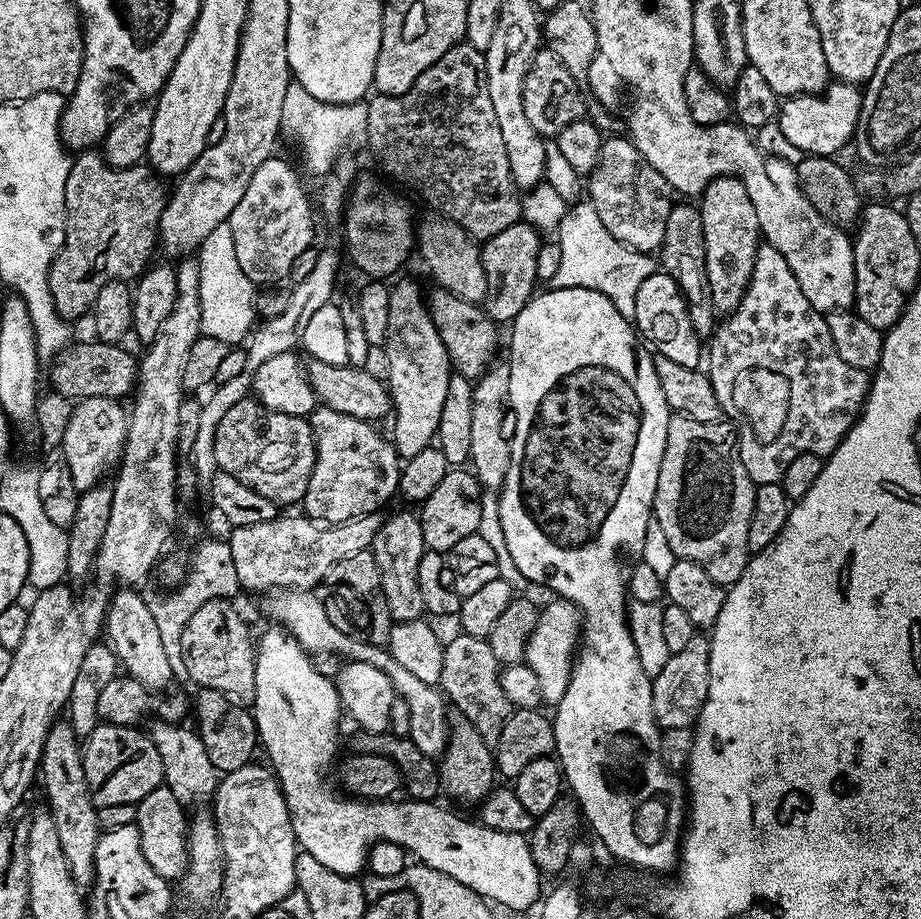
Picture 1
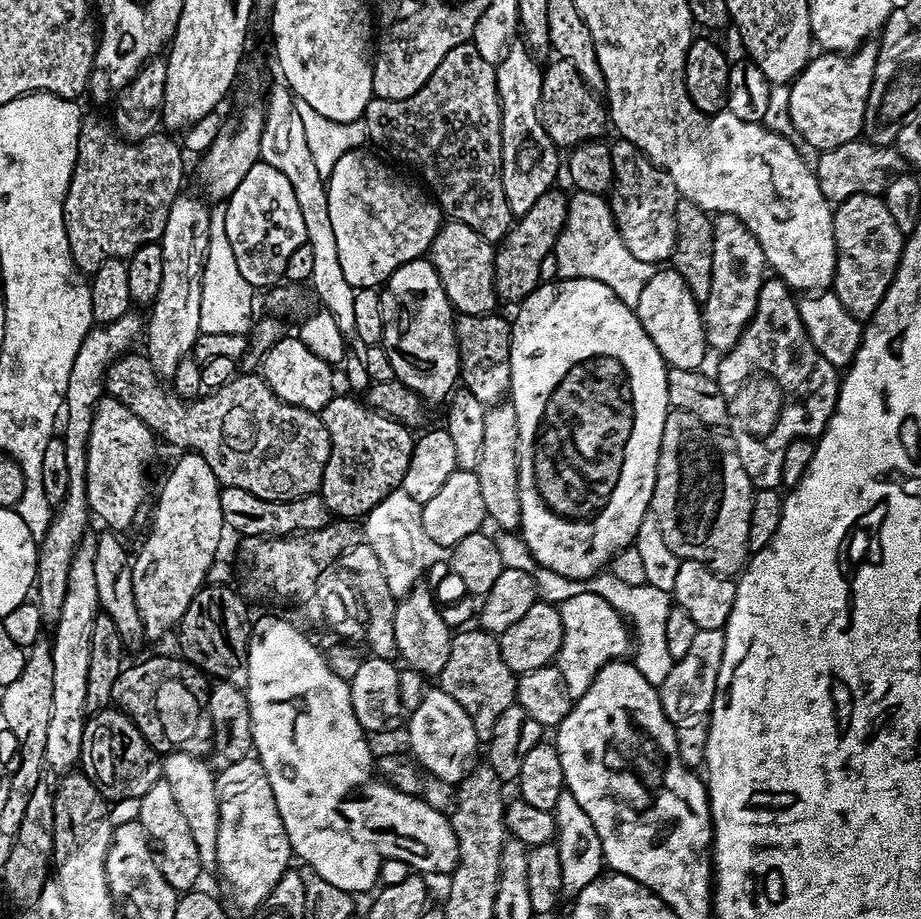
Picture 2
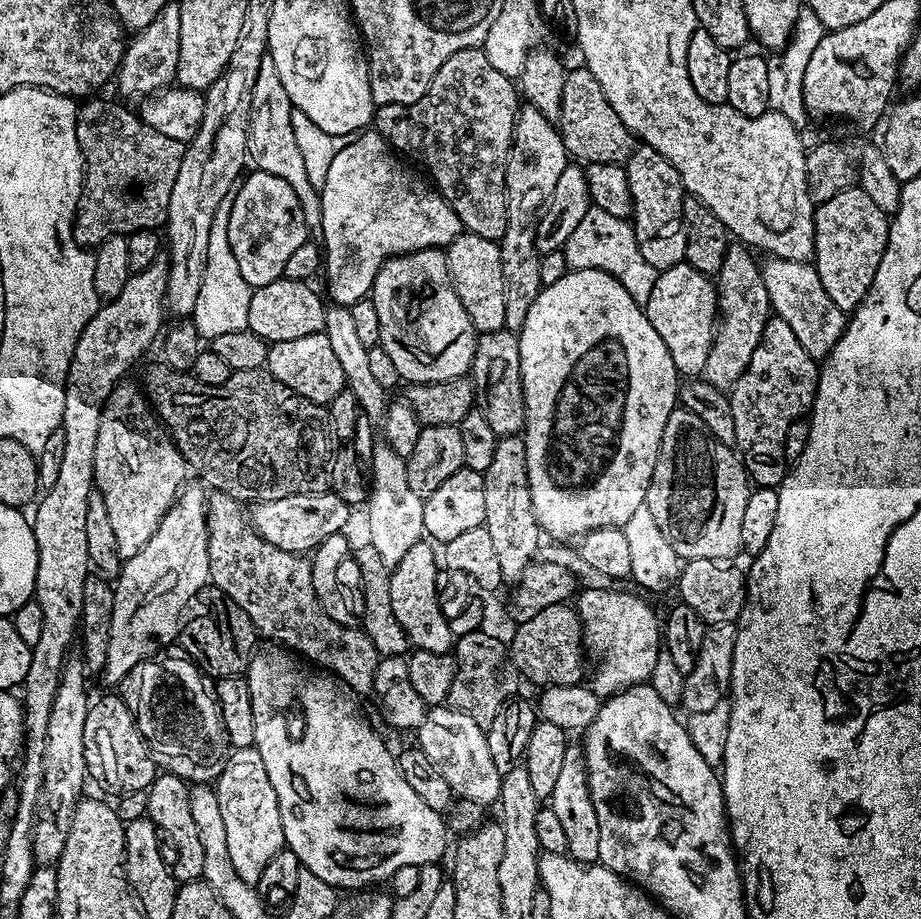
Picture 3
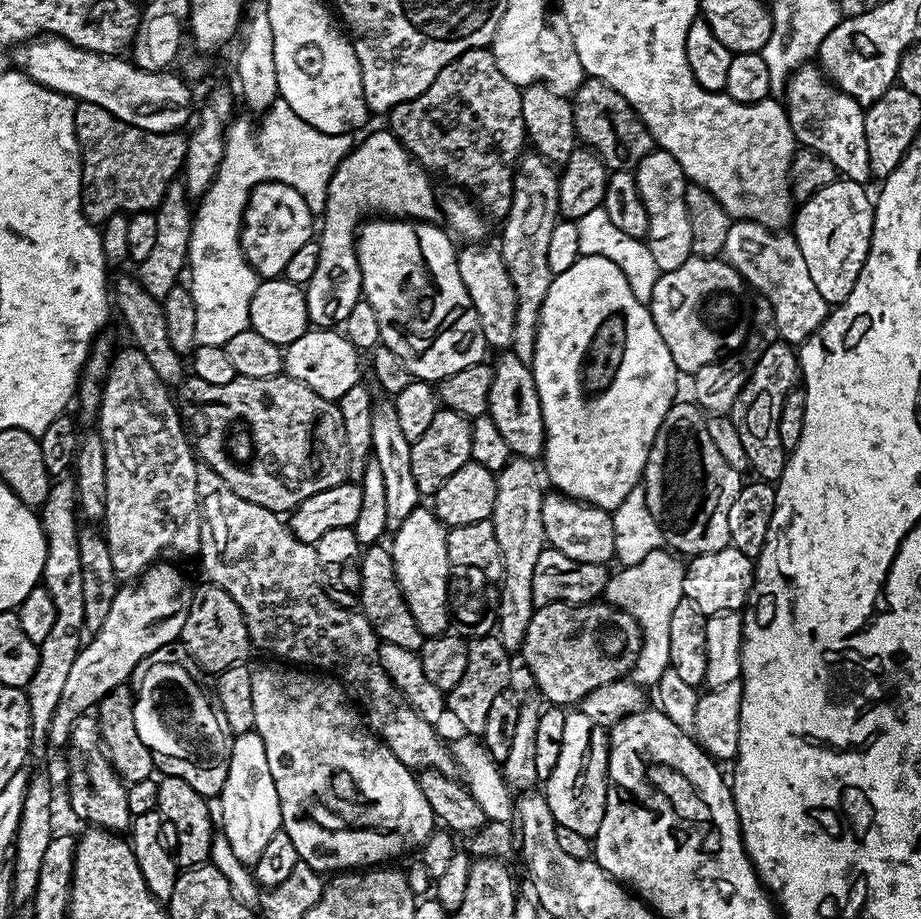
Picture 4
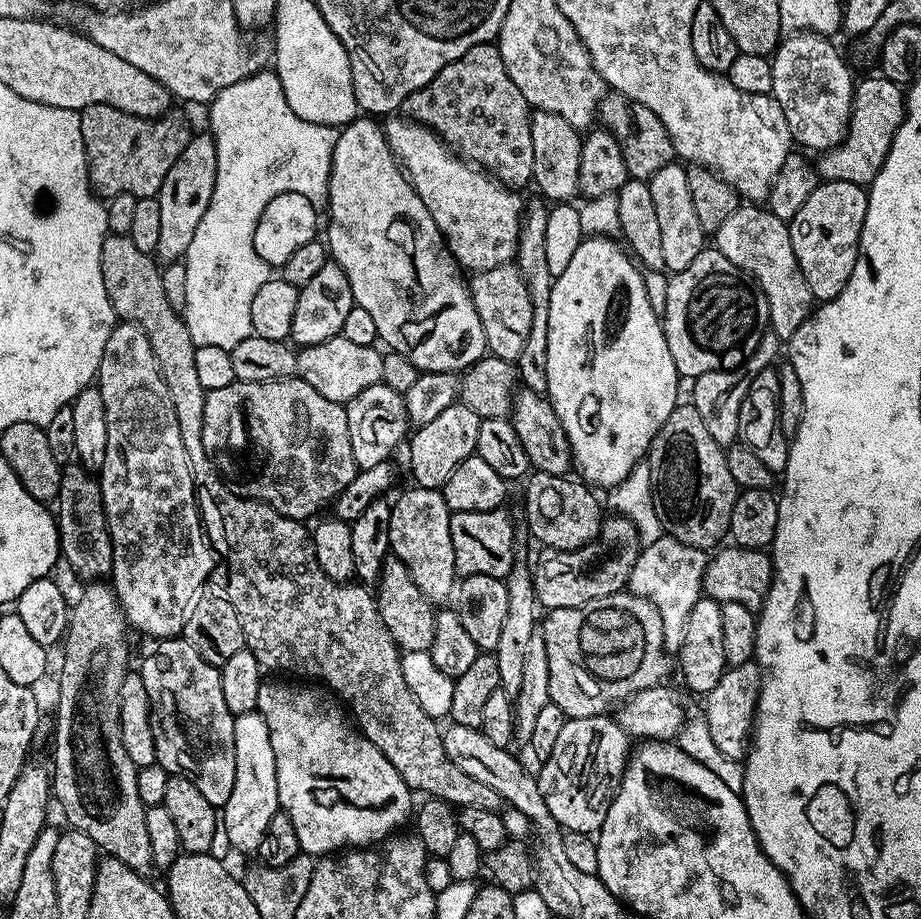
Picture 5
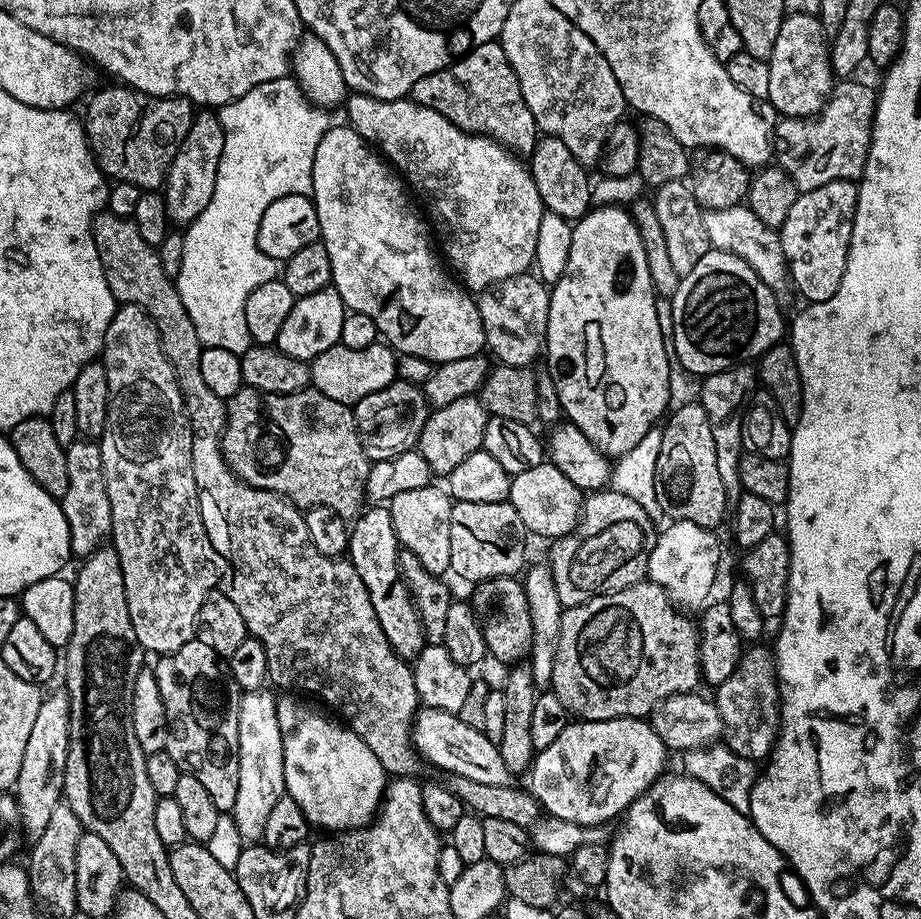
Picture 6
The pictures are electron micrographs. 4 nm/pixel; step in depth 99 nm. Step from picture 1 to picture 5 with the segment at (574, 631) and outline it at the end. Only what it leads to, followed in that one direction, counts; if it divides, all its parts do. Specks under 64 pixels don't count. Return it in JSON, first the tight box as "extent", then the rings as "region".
{"extent":[627,534,708,653],"region":[[[664,534],[653,544],[641,547],[634,570],[630,570],[627,591],[646,598],[658,610],[664,627],[664,647],[669,653],[679,653],[682,630],[686,630],[686,618],[690,618],[694,602],[698,602],[702,595],[702,581],[708,562],[705,549],[683,544]]]}

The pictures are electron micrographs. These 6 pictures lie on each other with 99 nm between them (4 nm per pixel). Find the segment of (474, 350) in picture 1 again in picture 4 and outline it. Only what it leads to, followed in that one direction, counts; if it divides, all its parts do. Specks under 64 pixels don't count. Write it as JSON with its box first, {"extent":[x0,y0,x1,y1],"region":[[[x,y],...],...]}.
{"extent":[486,350,544,460],"region":[[[510,350],[501,351],[497,356],[500,357],[492,364],[486,415],[494,422],[494,426],[498,426],[513,456],[536,460],[544,454],[544,423],[542,402],[538,402],[538,386],[534,386],[534,374],[530,364],[517,358]]]}

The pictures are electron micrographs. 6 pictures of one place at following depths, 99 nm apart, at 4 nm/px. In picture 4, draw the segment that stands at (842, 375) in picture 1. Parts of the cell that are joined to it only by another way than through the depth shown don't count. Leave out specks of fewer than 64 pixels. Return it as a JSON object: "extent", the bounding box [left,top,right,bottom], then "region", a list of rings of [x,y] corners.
{"extent":[730,343,800,482],"region":[[[772,343],[758,358],[749,380],[742,386],[730,411],[730,418],[738,430],[738,438],[742,438],[742,446],[746,449],[748,467],[753,473],[756,471],[755,475],[765,482],[779,480],[784,469],[786,453],[782,438],[778,438],[778,418],[786,398],[797,387],[800,379],[800,362],[793,345]]]}

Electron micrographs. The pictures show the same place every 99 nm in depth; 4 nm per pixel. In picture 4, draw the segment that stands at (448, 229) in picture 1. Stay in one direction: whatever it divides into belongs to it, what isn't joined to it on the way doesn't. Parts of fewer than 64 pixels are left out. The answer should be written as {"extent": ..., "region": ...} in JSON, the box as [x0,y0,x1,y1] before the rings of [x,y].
{"extent":[455,246,514,350],"region":[[[464,246],[455,257],[458,262],[460,284],[466,286],[466,294],[471,308],[476,312],[476,322],[482,326],[485,345],[489,349],[508,350],[512,347],[514,333],[514,282],[506,270],[499,247],[480,248],[484,246]]]}

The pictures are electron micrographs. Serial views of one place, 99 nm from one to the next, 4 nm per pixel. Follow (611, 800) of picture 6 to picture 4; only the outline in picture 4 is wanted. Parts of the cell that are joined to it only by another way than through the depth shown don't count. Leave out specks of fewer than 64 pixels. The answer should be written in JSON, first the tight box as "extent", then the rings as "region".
{"extent":[542,710,608,838],"region":[[[572,710],[565,715],[562,754],[542,791],[559,827],[589,838],[598,834],[608,793],[608,732],[584,712]]]}

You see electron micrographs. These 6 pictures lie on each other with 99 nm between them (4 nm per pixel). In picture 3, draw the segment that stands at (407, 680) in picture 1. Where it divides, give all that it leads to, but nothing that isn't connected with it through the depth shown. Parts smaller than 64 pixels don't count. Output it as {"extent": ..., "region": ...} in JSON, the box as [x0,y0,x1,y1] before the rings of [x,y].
{"extent":[415,706,501,806],"region":[[[432,706],[424,716],[420,728],[415,729],[415,743],[438,766],[442,778],[450,782],[453,793],[459,799],[473,800],[485,806],[497,803],[500,792],[501,775],[494,758],[490,758],[488,733],[470,718],[451,706]]]}

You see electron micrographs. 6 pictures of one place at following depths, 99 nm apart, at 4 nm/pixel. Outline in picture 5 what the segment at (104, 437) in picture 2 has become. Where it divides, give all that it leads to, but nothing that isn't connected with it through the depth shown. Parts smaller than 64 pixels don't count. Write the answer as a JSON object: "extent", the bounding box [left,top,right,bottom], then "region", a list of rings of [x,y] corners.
{"extent":[98,322,218,642],"region":[[[120,322],[113,328],[110,338],[106,338],[98,387],[106,406],[108,431],[106,462],[99,469],[98,481],[113,544],[110,587],[116,594],[120,609],[124,611],[125,621],[135,631],[137,628],[148,636],[157,636],[156,640],[160,642],[168,637],[179,637],[192,605],[205,591],[204,583],[208,575],[213,575],[218,560],[206,539],[200,519],[192,467],[186,458],[176,407],[174,402],[170,402],[170,390],[166,390],[166,382],[160,377],[154,350],[142,326]]]}

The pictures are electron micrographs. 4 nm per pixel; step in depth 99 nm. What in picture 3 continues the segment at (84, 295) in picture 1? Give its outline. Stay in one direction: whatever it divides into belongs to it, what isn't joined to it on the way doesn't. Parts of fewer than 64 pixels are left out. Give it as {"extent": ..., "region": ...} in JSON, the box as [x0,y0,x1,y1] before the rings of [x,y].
{"extent":[72,98,186,246],"region":[[[92,98],[87,102],[81,103],[76,109],[76,137],[78,138],[78,146],[84,154],[84,189],[80,192],[80,201],[76,203],[76,219],[72,221],[72,229],[74,230],[74,238],[82,246],[97,246],[111,236],[125,236],[133,232],[141,232],[144,228],[160,230],[168,223],[168,207],[170,206],[170,190],[174,190],[174,181],[178,178],[178,166],[182,166],[182,158],[184,157],[184,149],[186,144],[182,141],[174,141],[173,138],[166,137],[159,133],[158,130],[145,124],[135,111],[132,112],[123,103],[115,104],[112,100],[96,100],[100,98]]]}

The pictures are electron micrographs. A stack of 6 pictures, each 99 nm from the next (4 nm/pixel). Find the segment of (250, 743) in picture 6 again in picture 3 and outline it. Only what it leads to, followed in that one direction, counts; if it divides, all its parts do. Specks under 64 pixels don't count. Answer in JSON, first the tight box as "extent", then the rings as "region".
{"extent":[214,747,285,885],"region":[[[255,747],[235,749],[225,759],[224,769],[214,782],[214,787],[226,825],[226,846],[230,850],[230,862],[234,862],[238,878],[247,884],[259,885],[262,870],[266,870],[270,858],[274,858],[274,854],[285,847],[278,798],[274,794],[274,786],[270,786],[266,766],[262,766],[262,754],[258,754]]]}

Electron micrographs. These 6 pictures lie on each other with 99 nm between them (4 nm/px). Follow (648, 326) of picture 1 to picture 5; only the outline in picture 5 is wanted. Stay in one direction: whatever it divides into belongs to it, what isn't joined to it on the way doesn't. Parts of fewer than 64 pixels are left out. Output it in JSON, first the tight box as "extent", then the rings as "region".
{"extent":[662,246,770,378],"region":[[[714,246],[705,247],[704,251],[698,254],[698,258],[694,258],[694,262],[690,262],[690,266],[686,266],[686,270],[671,273],[668,289],[666,290],[666,308],[662,313],[662,323],[664,326],[666,346],[670,346],[670,358],[674,358],[674,366],[681,377],[684,378],[695,378],[702,374],[707,374],[710,371],[730,371],[740,367],[744,361],[751,358],[755,352],[755,347],[758,346],[759,339],[770,328],[766,294],[759,292],[755,280],[741,272],[738,266],[734,266],[734,262],[730,262],[730,258],[723,256]]]}

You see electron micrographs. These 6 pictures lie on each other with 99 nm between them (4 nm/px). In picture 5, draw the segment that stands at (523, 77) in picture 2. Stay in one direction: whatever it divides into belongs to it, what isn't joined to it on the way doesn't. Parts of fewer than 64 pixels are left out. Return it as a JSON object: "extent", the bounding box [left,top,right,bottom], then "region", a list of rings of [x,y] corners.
{"extent":[514,203,554,394],"region":[[[529,203],[524,209],[514,263],[526,282],[526,288],[530,290],[530,300],[534,306],[534,322],[530,322],[530,335],[516,361],[517,375],[523,387],[542,394],[548,389],[546,384],[546,347],[549,337],[550,294],[554,278],[550,274],[549,263],[546,262],[545,247],[546,222],[550,208],[547,203],[539,203]]]}

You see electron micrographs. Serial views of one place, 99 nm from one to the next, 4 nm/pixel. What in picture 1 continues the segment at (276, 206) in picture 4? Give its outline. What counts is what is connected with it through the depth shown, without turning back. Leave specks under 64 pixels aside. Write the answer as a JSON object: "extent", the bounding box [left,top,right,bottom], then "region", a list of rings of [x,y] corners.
{"extent":[228,158,313,286],"region":[[[273,158],[262,162],[242,194],[242,202],[234,206],[228,219],[233,231],[233,242],[242,274],[254,286],[276,286],[279,280],[288,280],[292,274],[294,258],[302,250],[313,247],[312,204],[304,193],[300,176],[284,160]]]}

